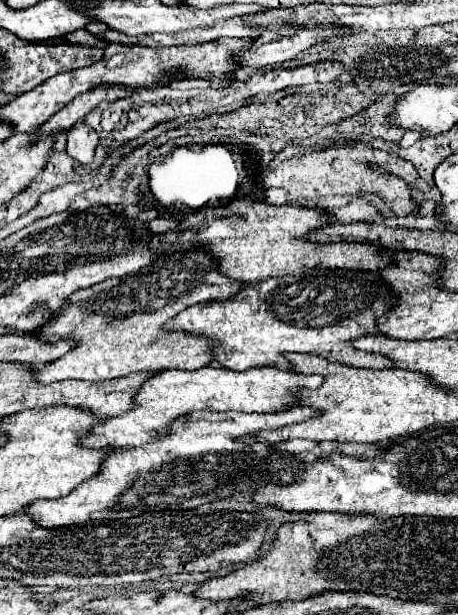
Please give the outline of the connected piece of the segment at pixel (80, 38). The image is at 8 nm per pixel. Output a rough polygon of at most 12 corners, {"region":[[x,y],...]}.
{"region":[[89,30],[67,34],[67,42],[83,46],[101,46],[109,42],[93,36]]}

